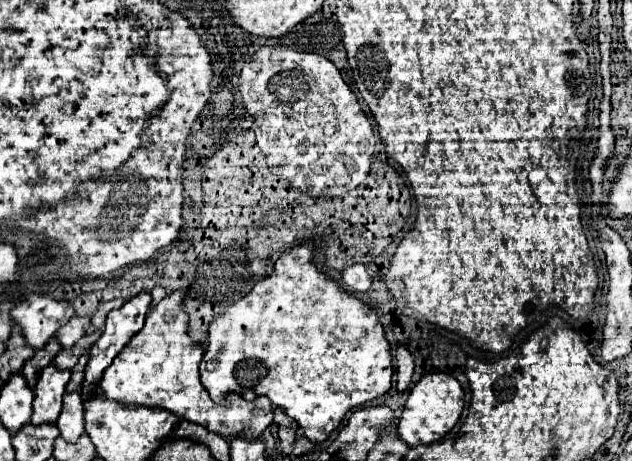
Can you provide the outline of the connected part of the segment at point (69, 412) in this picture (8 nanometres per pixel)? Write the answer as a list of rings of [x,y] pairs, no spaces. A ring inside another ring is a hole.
[[[78,393],[64,395],[64,407],[56,425],[60,429],[60,437],[68,443],[76,443],[76,439],[86,433],[82,419],[82,397]]]

